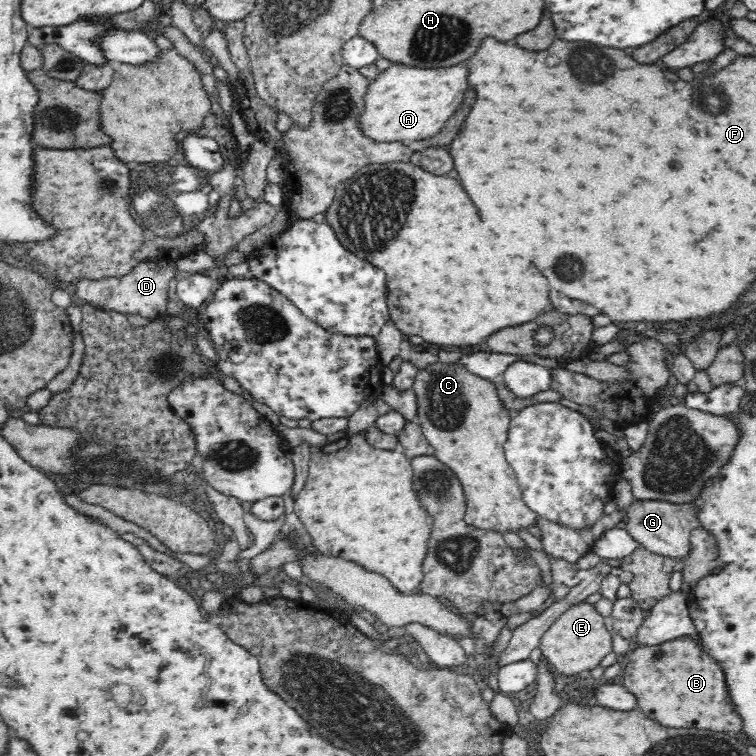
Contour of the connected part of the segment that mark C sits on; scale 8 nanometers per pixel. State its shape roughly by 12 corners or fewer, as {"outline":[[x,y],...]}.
{"outline":[[462,363],[416,373],[418,425],[465,521],[536,523],[504,442],[513,412]]}

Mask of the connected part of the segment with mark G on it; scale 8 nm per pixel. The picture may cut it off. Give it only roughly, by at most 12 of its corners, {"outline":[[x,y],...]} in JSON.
{"outline":[[634,499],[625,529],[652,559],[689,556],[692,503]]}

